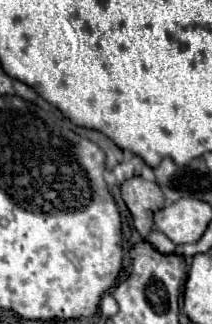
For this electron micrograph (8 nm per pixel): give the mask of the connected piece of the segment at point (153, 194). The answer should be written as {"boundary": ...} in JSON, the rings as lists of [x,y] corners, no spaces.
{"boundary":[[[131,177],[121,185],[121,195],[125,205],[133,215],[135,229],[147,237],[153,227],[153,213],[163,209],[165,197],[155,181],[145,181],[143,177]]]}

